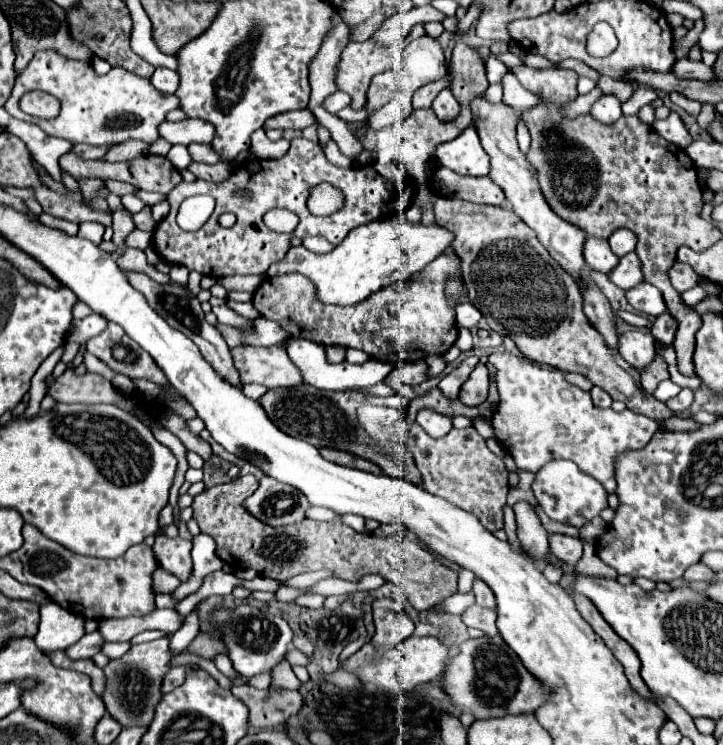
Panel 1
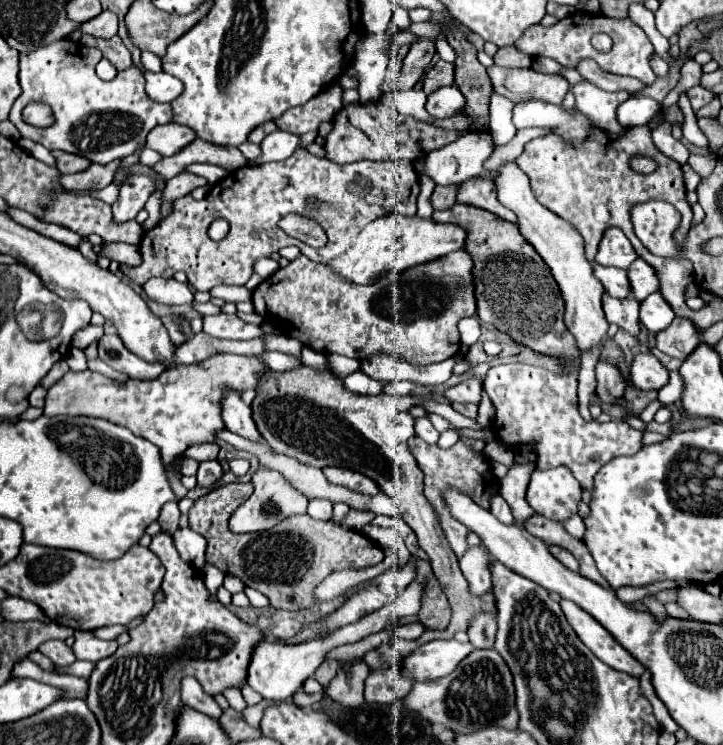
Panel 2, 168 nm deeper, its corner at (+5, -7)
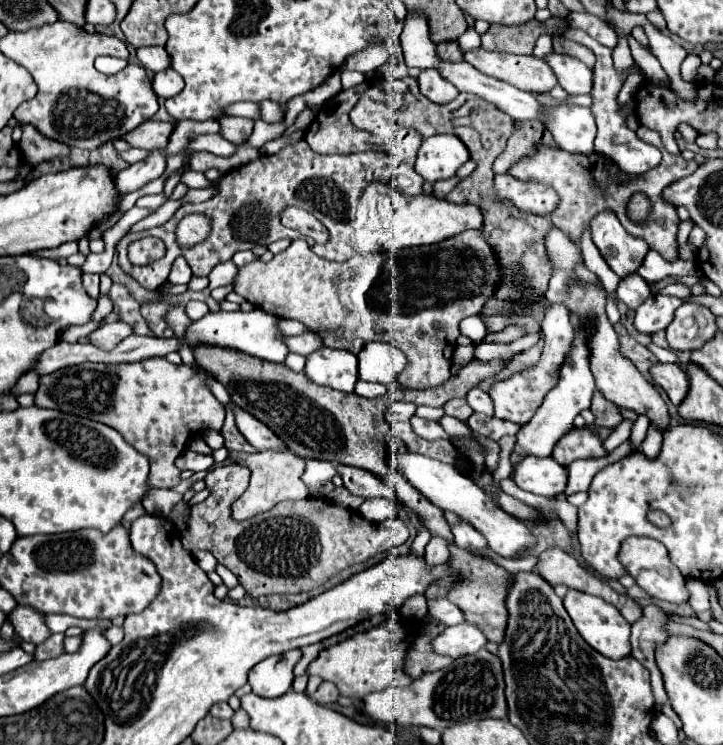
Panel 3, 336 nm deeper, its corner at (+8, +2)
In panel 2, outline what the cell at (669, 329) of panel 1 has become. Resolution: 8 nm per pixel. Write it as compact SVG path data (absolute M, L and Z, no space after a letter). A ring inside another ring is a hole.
M676 318L666 330L656 334L656 346L664 354L686 360L702 342L702 332L692 324L692 320Z

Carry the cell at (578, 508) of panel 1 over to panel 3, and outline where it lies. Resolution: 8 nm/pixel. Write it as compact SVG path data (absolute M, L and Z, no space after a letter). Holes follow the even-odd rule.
M525 457L517 467L515 467L515 477L513 481L535 495L543 497L557 497L563 495L567 489L567 479L569 473L563 465L553 461L551 457Z

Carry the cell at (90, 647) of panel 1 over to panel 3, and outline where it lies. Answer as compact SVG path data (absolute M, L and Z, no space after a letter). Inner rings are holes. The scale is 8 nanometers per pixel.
M19 605L15 607L15 611L9 613L9 619L13 623L15 633L19 633L23 641L31 641L39 645L51 637L49 627L45 625L45 615L41 611L35 611L33 607Z

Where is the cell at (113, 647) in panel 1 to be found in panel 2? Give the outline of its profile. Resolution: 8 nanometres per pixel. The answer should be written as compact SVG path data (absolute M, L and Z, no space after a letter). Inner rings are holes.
M78 630L74 636L76 636L76 644L74 644L72 650L74 650L74 656L78 660L98 662L102 658L112 656L118 650L116 640L98 640L96 636L92 636L92 632Z

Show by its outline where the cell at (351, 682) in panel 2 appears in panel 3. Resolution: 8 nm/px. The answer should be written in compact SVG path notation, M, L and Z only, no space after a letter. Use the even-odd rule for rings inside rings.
M323 681L319 685L319 689L313 693L313 699L317 703L323 703L323 705L329 705L329 703L335 703L339 699L339 689L333 685L333 683L327 683Z

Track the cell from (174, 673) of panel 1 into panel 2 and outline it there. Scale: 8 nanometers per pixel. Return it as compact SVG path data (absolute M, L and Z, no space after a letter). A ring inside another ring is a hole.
M196 678L182 680L182 702L214 720L218 720L222 716L222 708L216 704L216 700L212 696L204 694L204 690Z

